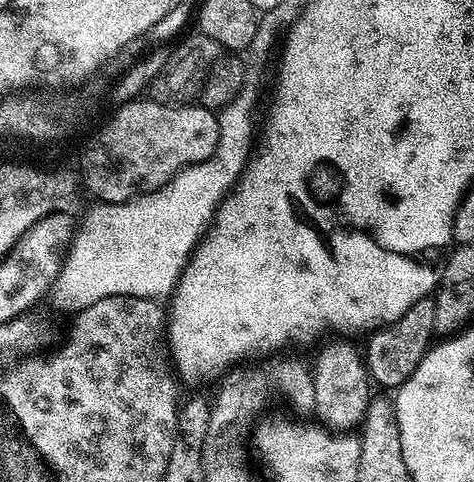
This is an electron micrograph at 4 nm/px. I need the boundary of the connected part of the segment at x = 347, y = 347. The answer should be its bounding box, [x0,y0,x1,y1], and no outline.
[312,336,372,428]

